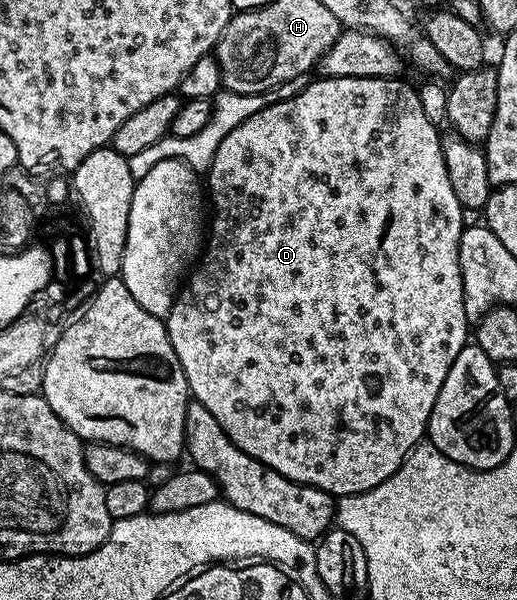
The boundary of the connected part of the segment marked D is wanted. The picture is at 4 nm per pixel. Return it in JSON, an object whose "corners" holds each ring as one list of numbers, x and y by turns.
{"corners":[[322,77,313,79,306,84,303,91,299,91,294,97,288,97,282,101,276,101,273,105,262,104,255,111,255,115,242,117,237,124,219,143,215,151,215,159,207,170,207,201,211,206,211,220,207,225,207,244,196,262,195,268,188,274,187,280,182,284,178,294,173,298,173,306,168,317,164,318,165,330,169,333,171,347,175,347,175,355,179,355,179,363,183,367,183,375,187,375,189,392,192,400,203,403,215,419,227,431,227,435,247,455,259,459,267,467,279,471,292,481,298,481,304,485,313,485,324,493,333,494,334,498,351,496,355,493,366,492,378,487,398,467,404,463,414,447,426,436,431,411,435,407,435,399,439,399,439,387,443,387,443,379,447,379,447,371,451,371,451,363,455,363,455,355,467,344,468,335,471,333,471,322,465,317,463,311,463,279,459,271,459,239,463,228,463,210,459,199,455,199,455,190,451,188,451,179,447,179,447,167,443,159,441,143,442,134,437,134,438,126,427,119,420,103,420,95,416,88,408,85,402,79,390,79,388,77]]}

